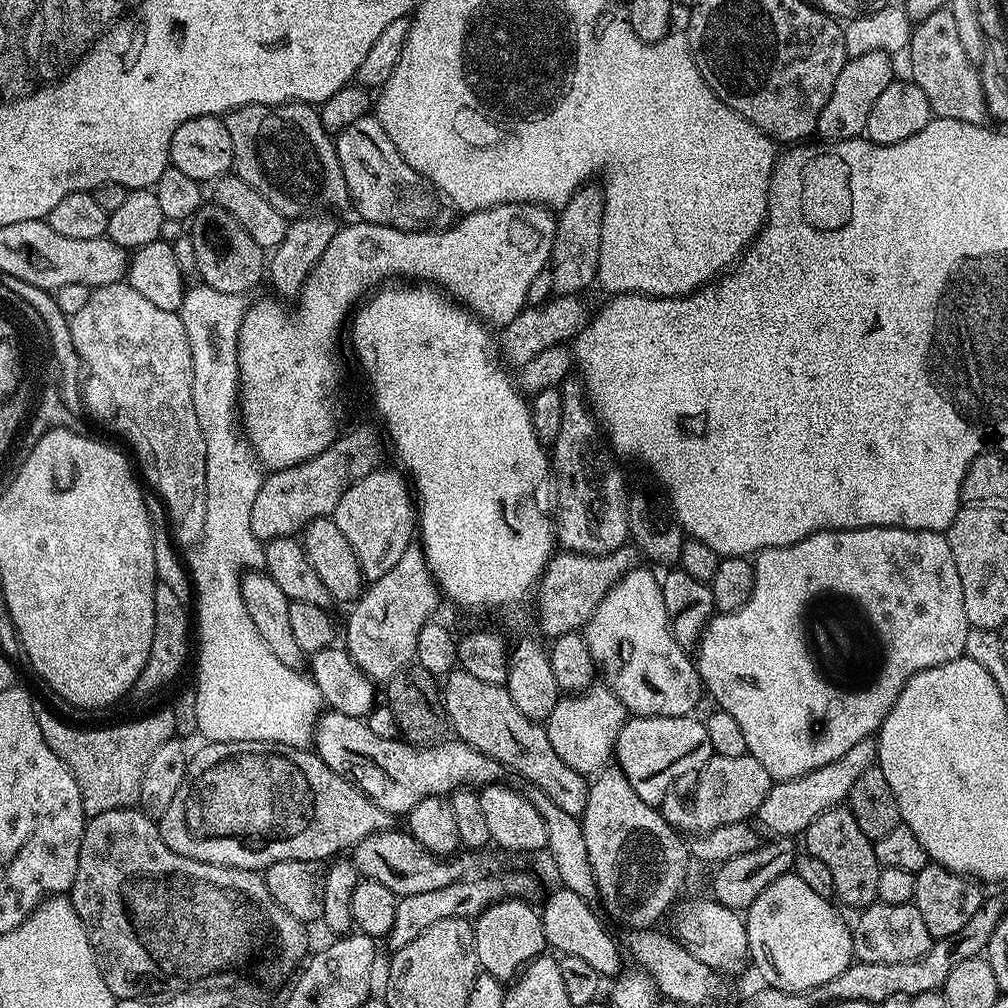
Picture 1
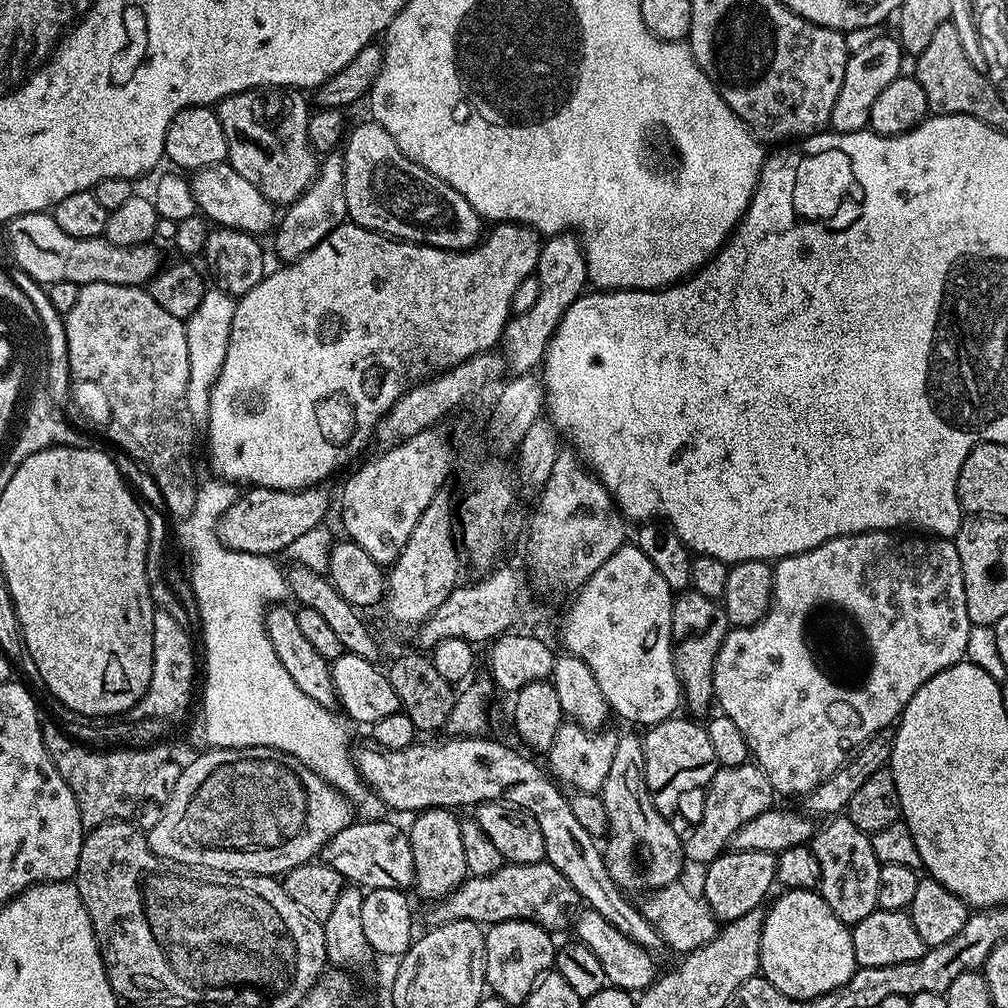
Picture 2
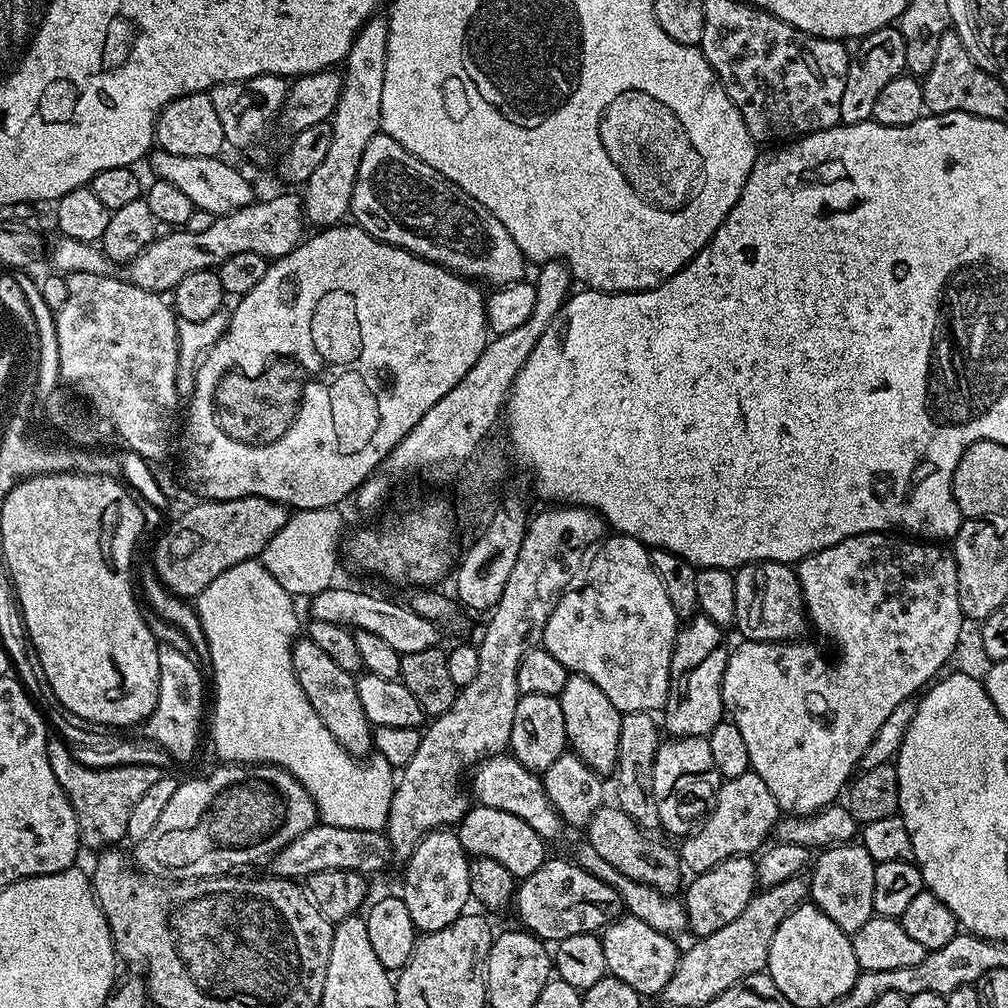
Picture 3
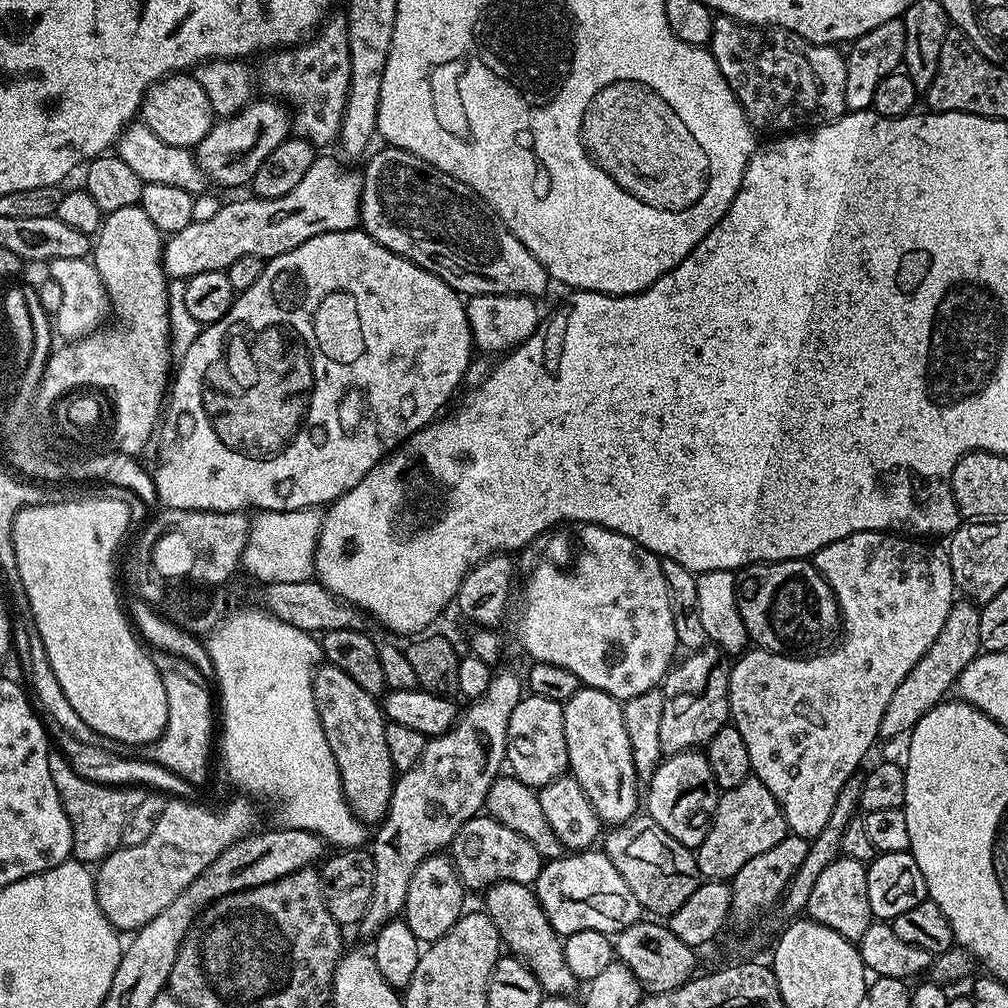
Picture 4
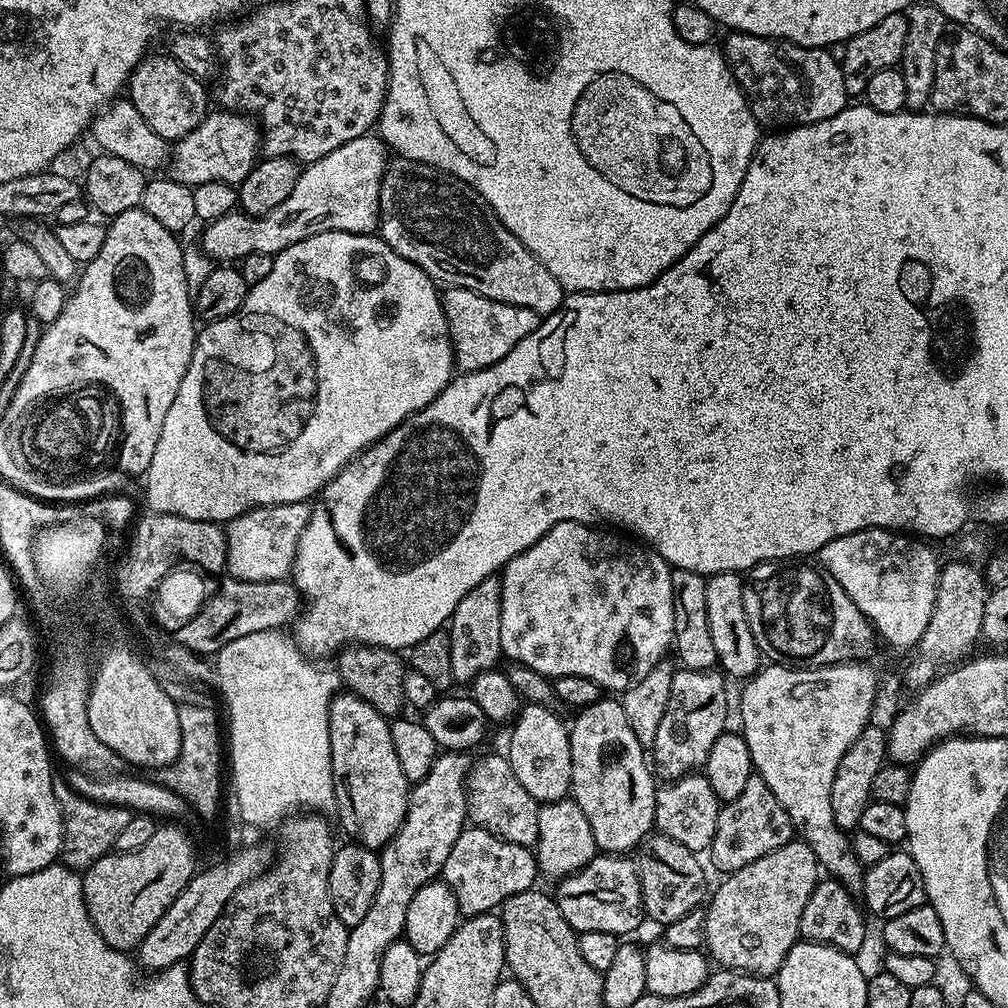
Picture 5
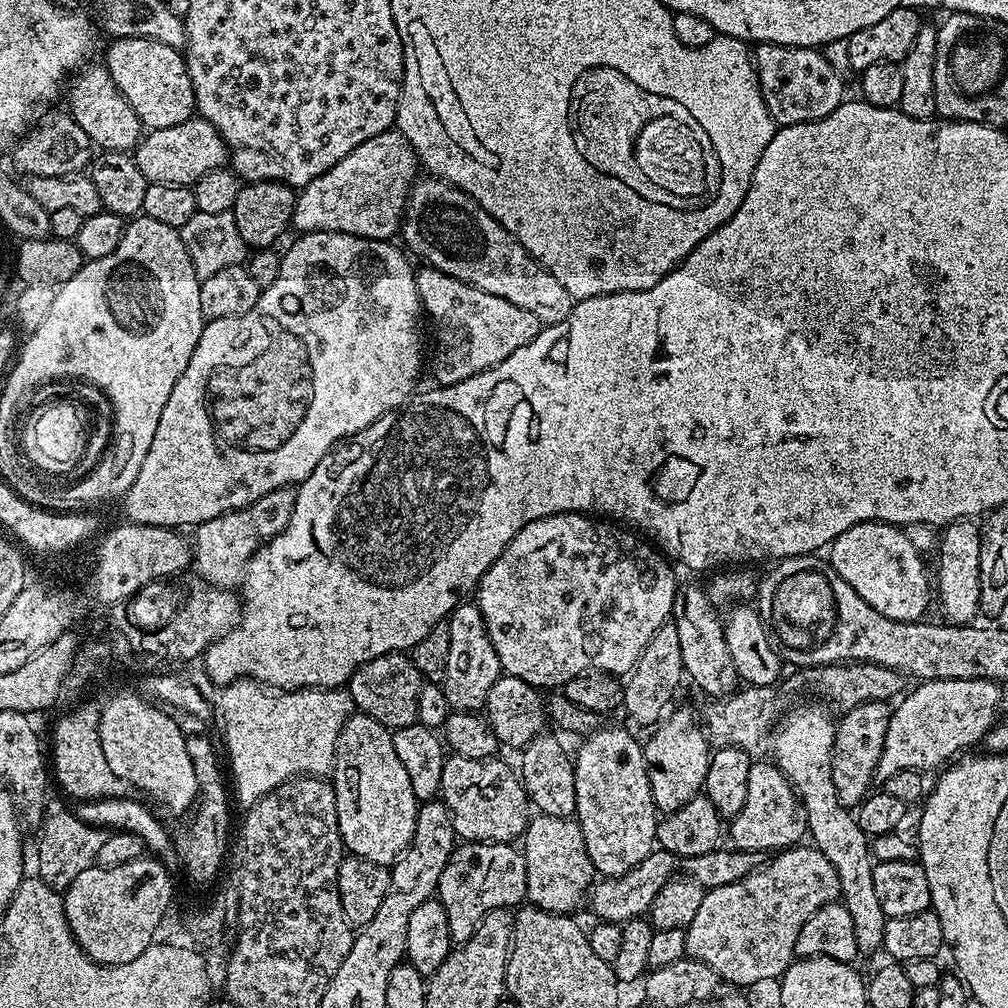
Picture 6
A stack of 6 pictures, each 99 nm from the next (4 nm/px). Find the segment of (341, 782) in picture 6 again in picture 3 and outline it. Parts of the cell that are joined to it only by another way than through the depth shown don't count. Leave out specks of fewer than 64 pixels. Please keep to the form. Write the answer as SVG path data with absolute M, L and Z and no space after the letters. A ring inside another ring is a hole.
M307 638L297 639L292 646L292 665L294 678L298 678L298 686L302 686L302 694L314 706L314 714L322 718L322 726L334 734L334 738L346 751L357 758L364 758L373 751L372 733L374 726L366 718L366 710L362 706L362 698L358 698L356 689L357 677L353 673L342 670L334 658L328 657L314 642Z

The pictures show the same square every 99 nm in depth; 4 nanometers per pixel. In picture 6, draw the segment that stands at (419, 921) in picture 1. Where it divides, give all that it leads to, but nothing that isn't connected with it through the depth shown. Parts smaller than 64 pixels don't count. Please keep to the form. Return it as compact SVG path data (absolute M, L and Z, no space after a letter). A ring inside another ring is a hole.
M717 846L714 851L697 856L675 856L663 850L654 850L634 870L621 876L601 879L590 889L592 912L601 921L623 925L625 920L643 917L651 909L658 890L666 886L679 873L681 877L698 882L705 890L718 886L730 886L730 882L745 880L752 872L761 867L762 856L759 852L740 852L731 846Z

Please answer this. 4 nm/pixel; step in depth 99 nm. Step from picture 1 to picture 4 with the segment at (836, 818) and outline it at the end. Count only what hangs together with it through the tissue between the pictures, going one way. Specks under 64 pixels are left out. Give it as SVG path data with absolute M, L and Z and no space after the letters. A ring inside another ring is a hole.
M841 855L840 859L830 862L830 866L822 870L814 891L810 893L806 916L822 926L830 926L830 930L834 930L834 934L842 934L842 938L859 942L862 934L866 934L866 930L874 922L867 889L865 861Z

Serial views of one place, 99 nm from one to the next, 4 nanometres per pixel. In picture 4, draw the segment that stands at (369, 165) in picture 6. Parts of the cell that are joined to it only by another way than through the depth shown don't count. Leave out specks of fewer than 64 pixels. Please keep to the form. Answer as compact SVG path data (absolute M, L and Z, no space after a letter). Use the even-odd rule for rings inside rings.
M318 158L310 170L290 194L282 194L282 198L273 200L261 200L259 198L247 198L248 200L232 200L221 203L218 214L207 222L193 220L186 230L178 230L167 237L164 245L164 271L173 281L183 282L194 274L203 272L222 272L238 262L238 258L247 256L262 256L271 258L281 256L294 246L302 246L310 238L327 232L350 232L360 224L360 195L364 185L363 175L352 168L340 168L336 160L324 160Z

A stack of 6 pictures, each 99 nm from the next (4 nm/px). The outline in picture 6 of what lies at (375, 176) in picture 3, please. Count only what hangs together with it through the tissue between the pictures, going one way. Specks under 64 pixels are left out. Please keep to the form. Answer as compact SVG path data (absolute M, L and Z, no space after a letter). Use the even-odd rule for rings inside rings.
M417 179L413 184L402 221L402 237L408 243L407 251L413 257L421 256L425 265L442 270L478 290L486 290L486 294L506 298L506 302L514 302L514 306L522 310L530 310L530 314L534 314L541 325L557 324L570 318L574 303L572 295L566 286L562 286L562 282L558 282L558 278L554 278L554 274L542 267L493 216L486 214L486 210L482 210L482 206L478 206L470 194L445 180L427 179Z

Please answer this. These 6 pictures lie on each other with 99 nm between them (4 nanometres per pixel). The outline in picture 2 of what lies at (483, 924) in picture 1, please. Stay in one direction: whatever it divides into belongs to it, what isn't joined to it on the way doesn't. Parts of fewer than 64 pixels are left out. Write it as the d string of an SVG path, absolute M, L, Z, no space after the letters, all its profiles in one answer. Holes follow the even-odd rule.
M507 920L491 925L484 933L484 982L487 991L510 1006L519 1006L541 976L556 963L558 947L553 933L529 920Z

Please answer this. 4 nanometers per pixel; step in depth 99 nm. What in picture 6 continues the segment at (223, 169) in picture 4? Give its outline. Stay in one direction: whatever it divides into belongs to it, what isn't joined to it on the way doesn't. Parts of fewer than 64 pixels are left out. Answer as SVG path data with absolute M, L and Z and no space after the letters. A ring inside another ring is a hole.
M193 118L178 126L166 126L145 131L140 143L134 149L134 159L138 170L146 174L149 184L195 185L198 178L225 167L229 163L228 147L224 140L210 126L210 122Z

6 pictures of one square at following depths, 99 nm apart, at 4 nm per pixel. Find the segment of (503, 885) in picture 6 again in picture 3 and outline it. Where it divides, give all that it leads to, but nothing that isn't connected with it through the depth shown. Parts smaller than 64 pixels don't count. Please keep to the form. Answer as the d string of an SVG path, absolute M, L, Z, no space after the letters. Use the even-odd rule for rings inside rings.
M485 804L469 807L467 814L460 819L458 835L469 857L494 858L517 878L534 874L534 870L538 870L538 866L542 866L546 859L546 841L538 835L534 826L526 826L522 818L506 810L494 810Z

